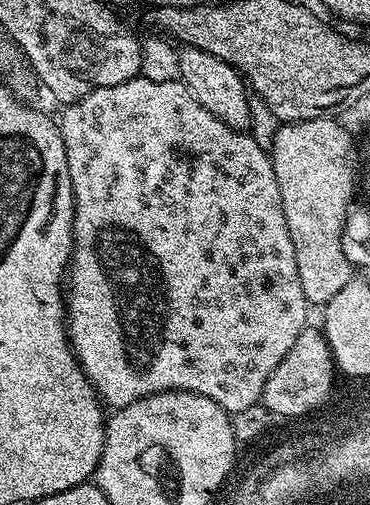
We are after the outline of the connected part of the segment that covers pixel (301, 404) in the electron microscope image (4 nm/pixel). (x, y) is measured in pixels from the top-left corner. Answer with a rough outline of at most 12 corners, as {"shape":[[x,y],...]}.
{"shape":[[306,327],[270,379],[262,403],[303,418],[338,378],[328,341]]}

